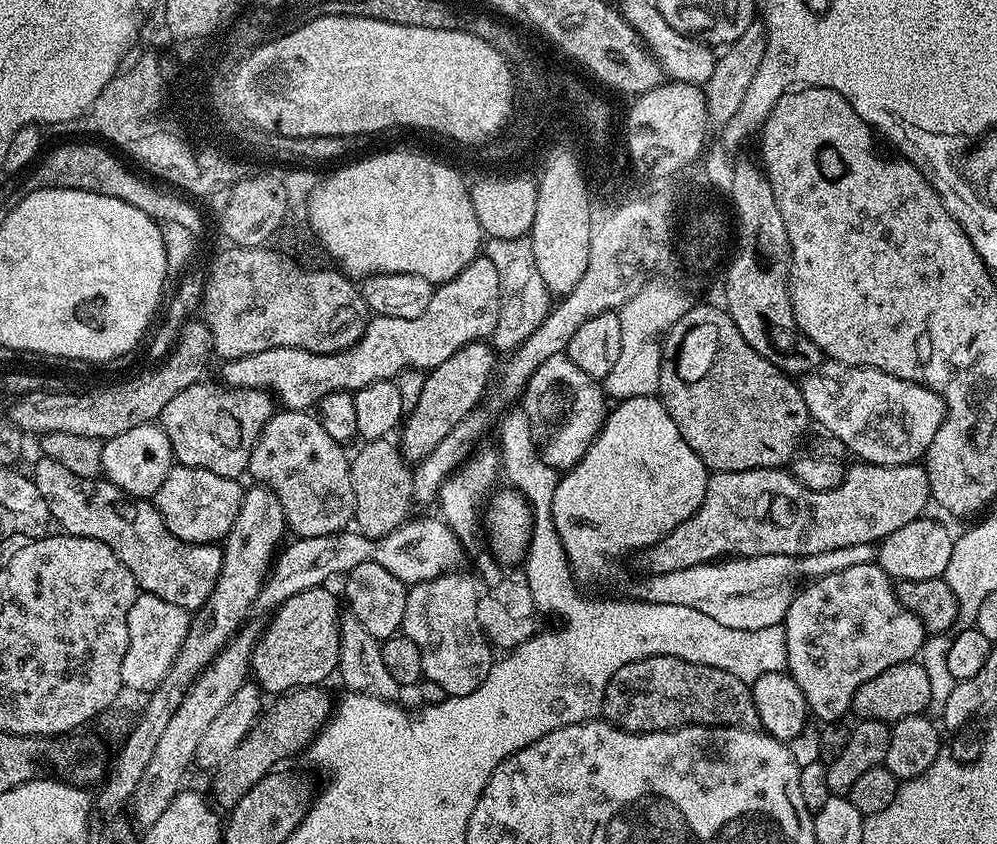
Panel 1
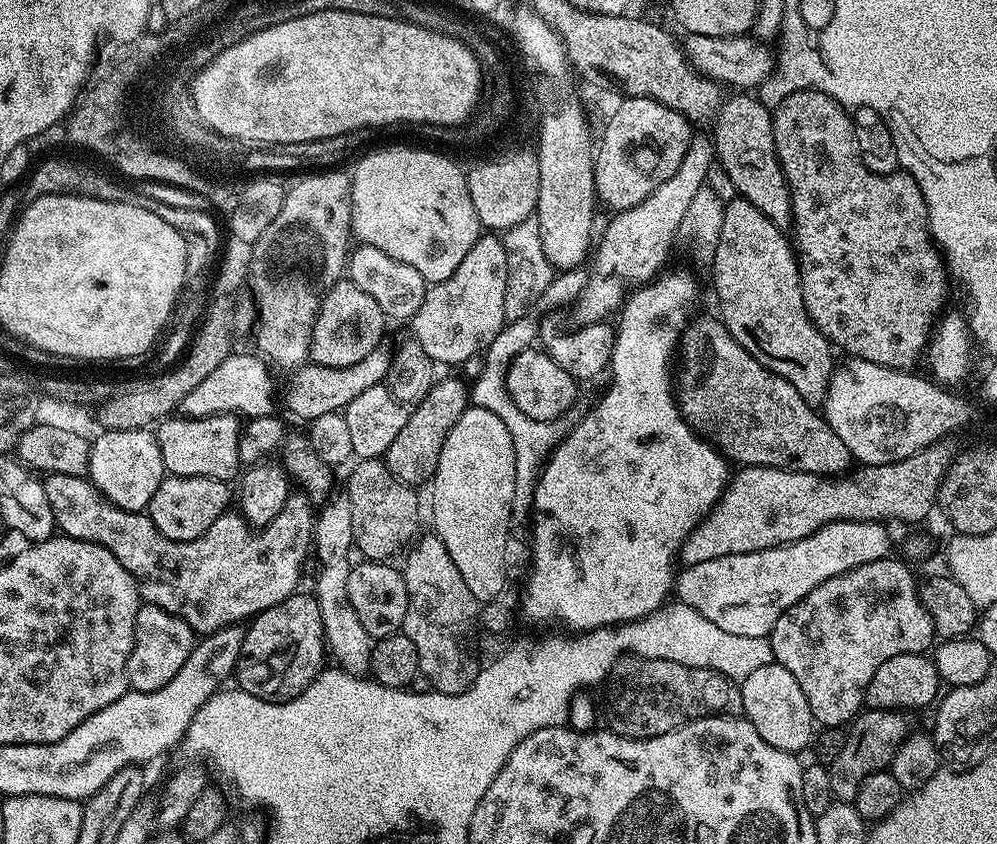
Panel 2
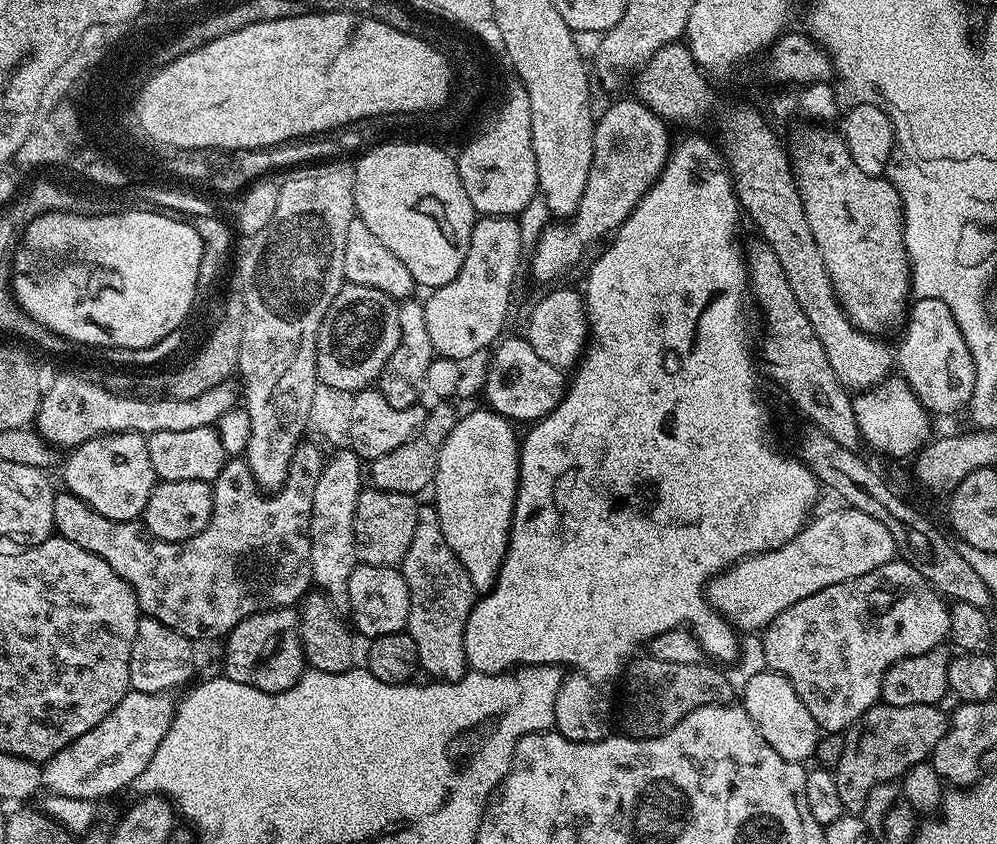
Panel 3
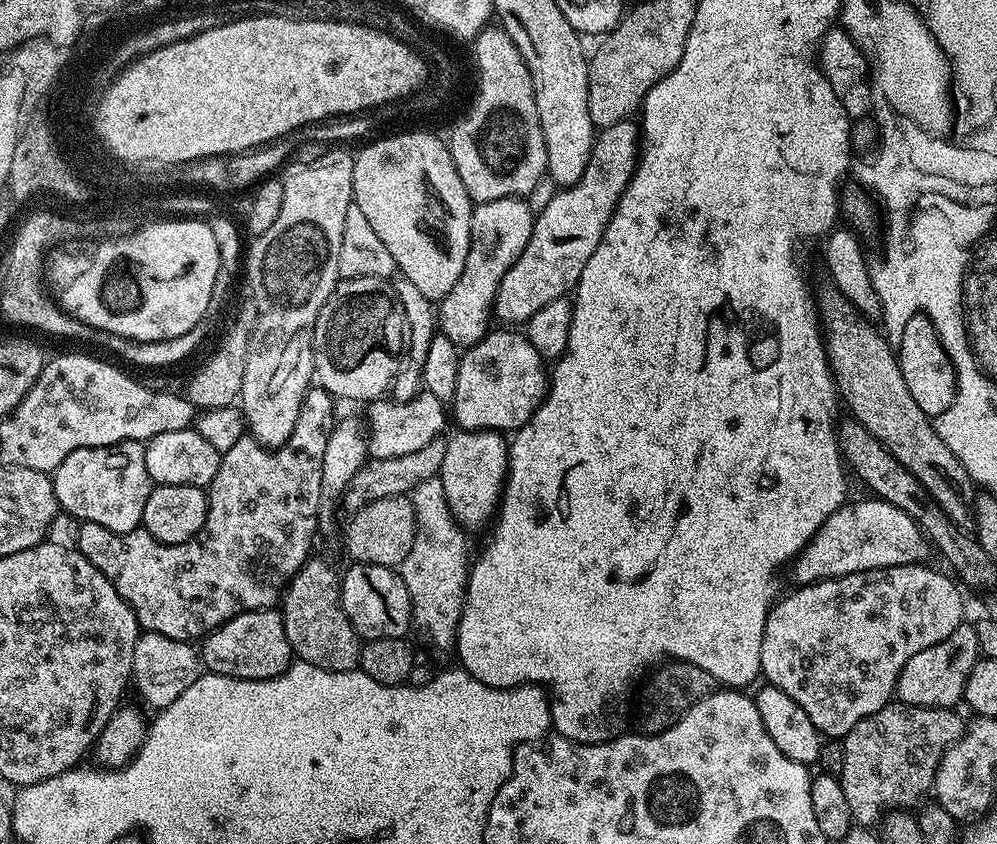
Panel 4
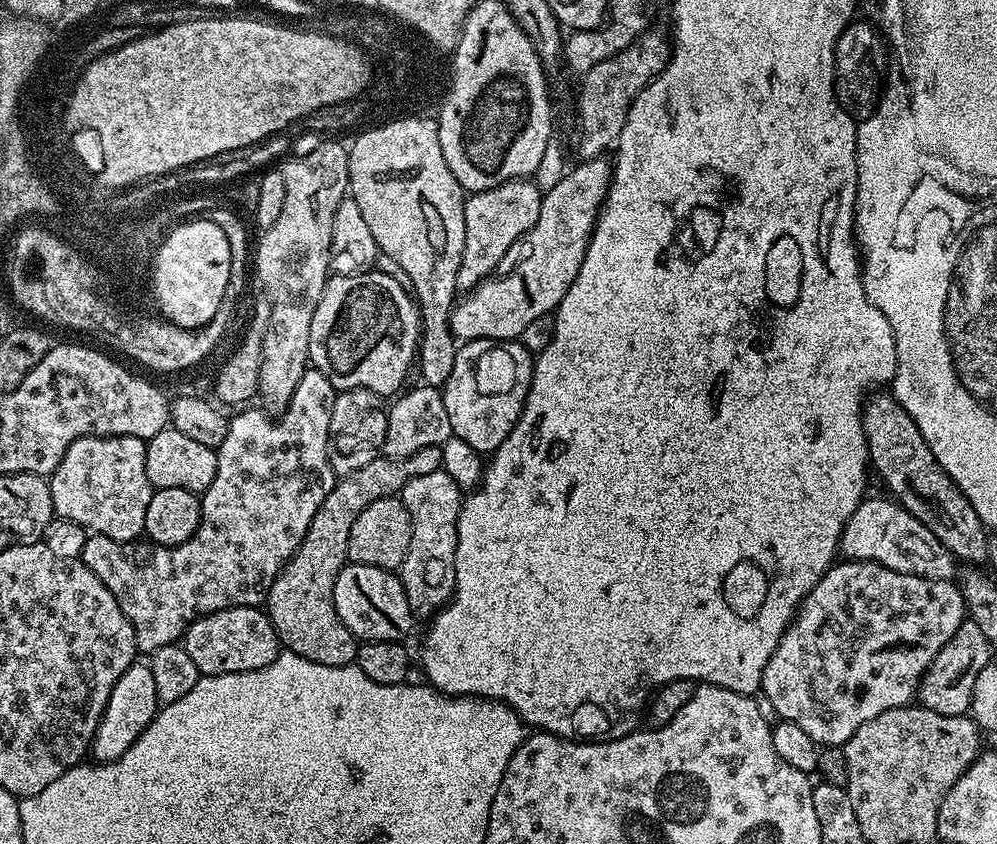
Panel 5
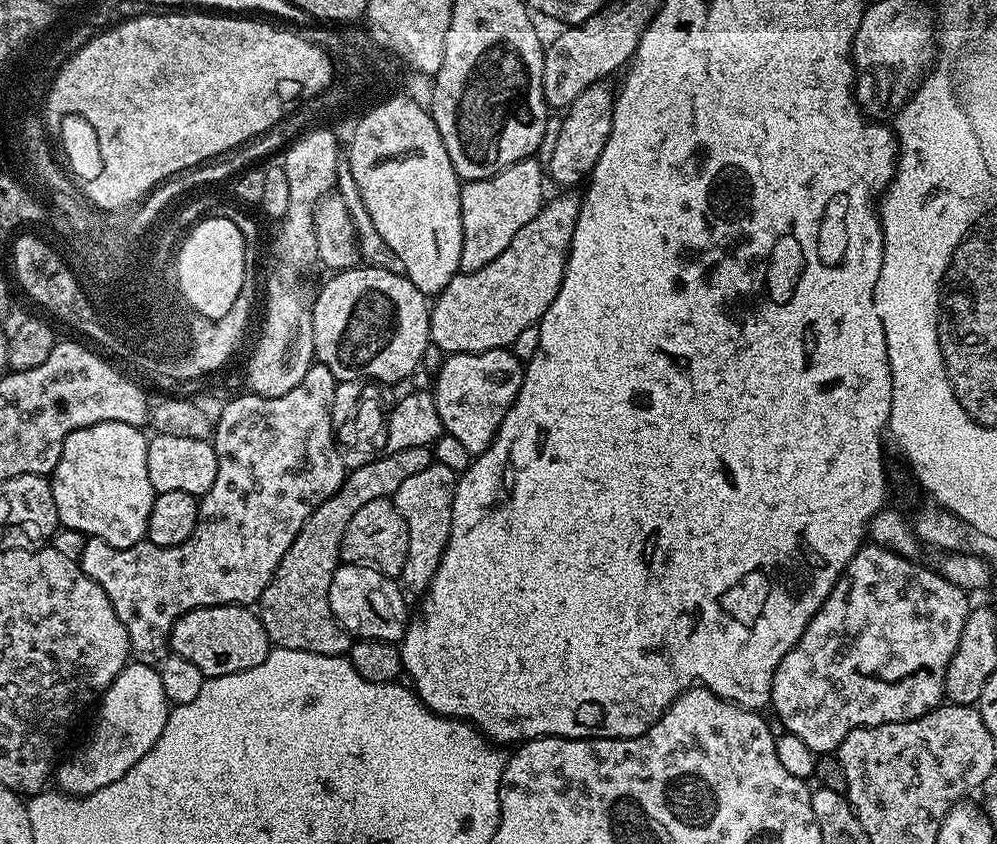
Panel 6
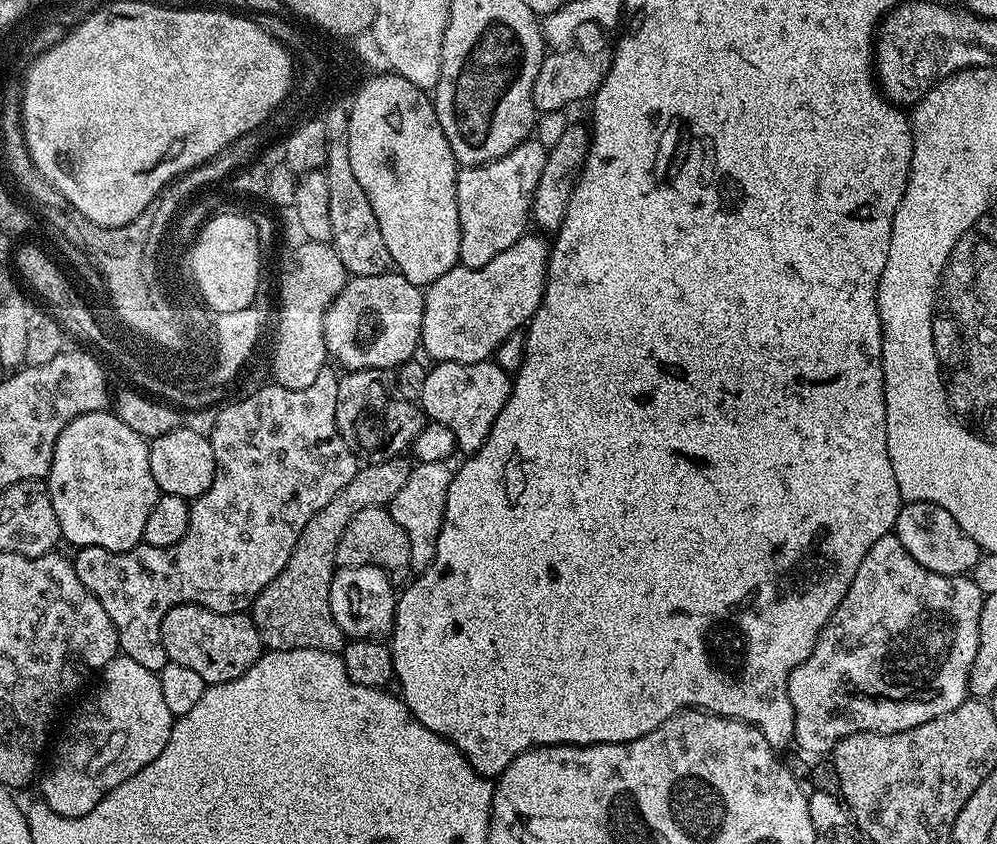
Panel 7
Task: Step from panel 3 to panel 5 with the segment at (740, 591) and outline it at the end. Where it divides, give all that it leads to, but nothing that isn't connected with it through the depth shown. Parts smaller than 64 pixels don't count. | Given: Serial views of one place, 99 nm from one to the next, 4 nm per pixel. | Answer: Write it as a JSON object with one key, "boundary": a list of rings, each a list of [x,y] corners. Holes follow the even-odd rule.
{"boundary":[[[865,498],[846,522],[840,539],[839,555],[844,560],[873,560],[875,564],[914,574],[927,580],[952,580],[958,572],[958,562],[952,552],[942,546],[933,532],[905,510],[895,499]]]}

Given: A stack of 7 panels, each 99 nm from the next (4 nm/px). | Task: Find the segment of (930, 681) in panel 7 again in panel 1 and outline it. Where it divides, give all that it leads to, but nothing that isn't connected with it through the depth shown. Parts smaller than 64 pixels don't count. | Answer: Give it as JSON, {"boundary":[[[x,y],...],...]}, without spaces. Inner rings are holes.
{"boundary":[[[879,563],[863,564],[862,566],[849,566],[846,570],[838,570],[834,574],[826,574],[825,576],[815,577],[811,582],[805,583],[803,587],[793,596],[790,606],[786,610],[782,621],[782,627],[786,634],[786,654],[788,655],[788,667],[786,672],[792,676],[794,682],[797,683],[798,689],[805,696],[807,711],[817,716],[820,722],[840,722],[845,719],[844,715],[849,715],[852,699],[858,690],[858,686],[862,686],[862,682],[870,682],[870,678],[878,678],[878,674],[882,674],[883,670],[889,669],[890,666],[901,664],[904,661],[916,660],[920,655],[920,648],[923,646],[926,633],[922,622],[915,614],[906,610],[897,600],[895,592],[895,583],[892,577],[888,576],[879,566]]]}

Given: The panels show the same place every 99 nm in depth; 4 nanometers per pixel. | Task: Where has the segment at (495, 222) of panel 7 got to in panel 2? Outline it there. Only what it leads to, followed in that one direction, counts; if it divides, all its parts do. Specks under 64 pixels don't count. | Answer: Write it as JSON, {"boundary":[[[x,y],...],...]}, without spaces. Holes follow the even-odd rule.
{"boundary":[[[482,234],[476,239],[474,246],[470,246],[470,251],[466,253],[466,258],[462,258],[458,270],[454,270],[450,278],[429,287],[426,298],[422,298],[422,306],[418,314],[412,316],[410,332],[432,361],[440,366],[464,364],[475,356],[477,359],[488,349],[490,342],[498,338],[498,334],[504,329],[506,323],[503,314],[506,276],[506,252],[503,250],[501,237],[496,234]]]}

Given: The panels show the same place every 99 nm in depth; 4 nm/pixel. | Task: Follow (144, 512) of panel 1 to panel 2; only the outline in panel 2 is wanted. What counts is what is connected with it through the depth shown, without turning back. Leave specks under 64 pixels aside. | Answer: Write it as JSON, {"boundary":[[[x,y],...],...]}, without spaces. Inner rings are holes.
{"boundary":[[[48,474],[43,477],[42,483],[46,490],[46,502],[50,502],[55,527],[63,535],[94,542],[110,550],[110,554],[114,554],[114,558],[118,558],[118,562],[122,562],[122,566],[126,566],[126,570],[130,570],[130,574],[136,579],[143,603],[153,604],[182,618],[201,637],[231,624],[249,621],[262,610],[270,610],[270,606],[278,606],[278,602],[294,595],[299,589],[296,587],[300,584],[304,563],[308,556],[310,560],[310,553],[314,548],[314,504],[300,490],[293,491],[286,506],[282,506],[275,518],[263,526],[252,527],[239,511],[229,510],[214,518],[214,526],[210,526],[206,534],[193,540],[171,540],[162,535],[147,514],[114,506],[114,502],[106,499],[91,480],[85,477]]]}

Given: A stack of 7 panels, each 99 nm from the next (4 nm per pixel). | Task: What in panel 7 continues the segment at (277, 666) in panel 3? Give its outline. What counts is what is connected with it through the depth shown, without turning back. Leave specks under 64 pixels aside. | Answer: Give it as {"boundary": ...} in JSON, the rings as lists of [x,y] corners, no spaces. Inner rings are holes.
{"boundary":[[[197,604],[174,606],[162,618],[160,641],[171,663],[195,670],[205,685],[230,682],[250,666],[262,654],[260,632],[251,615],[243,612],[215,612]]]}

